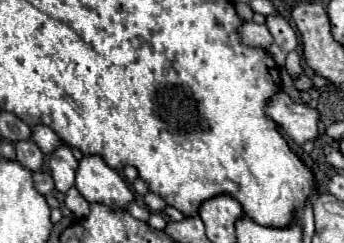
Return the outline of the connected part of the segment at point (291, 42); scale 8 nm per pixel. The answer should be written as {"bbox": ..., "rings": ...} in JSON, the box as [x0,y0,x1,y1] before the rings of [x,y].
{"bbox":[266,16,298,66],"rings":[[[267,16],[266,26],[274,37],[274,44],[268,48],[268,52],[274,56],[276,64],[282,66],[286,60],[286,54],[296,50],[298,38],[291,25],[281,16]]]}

